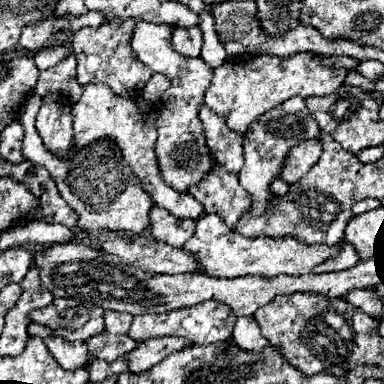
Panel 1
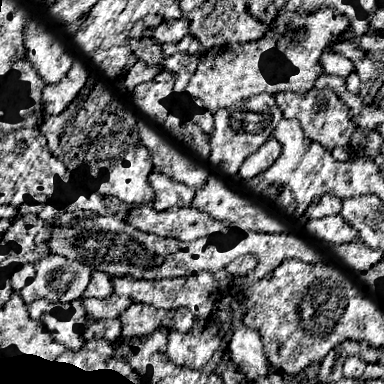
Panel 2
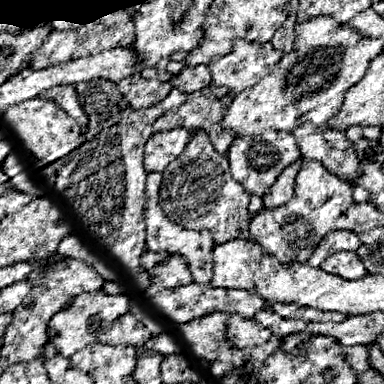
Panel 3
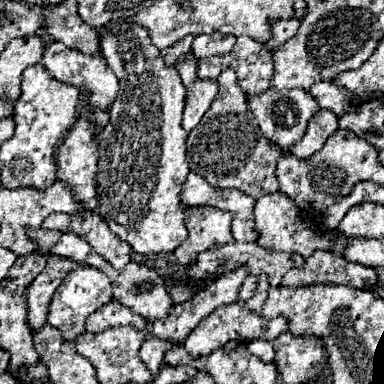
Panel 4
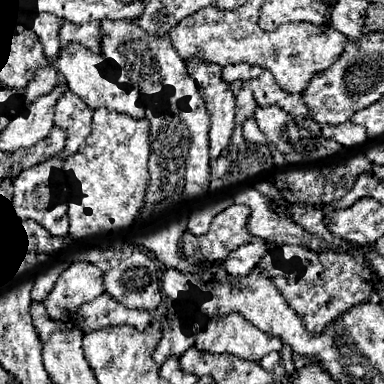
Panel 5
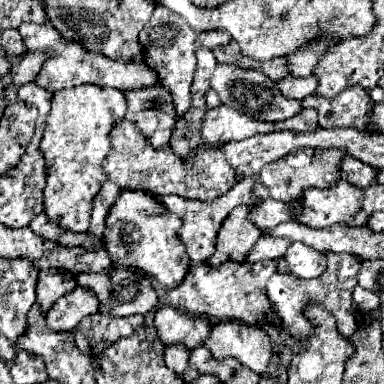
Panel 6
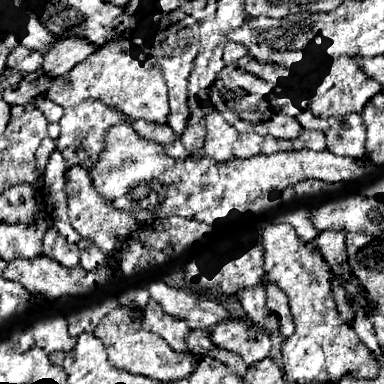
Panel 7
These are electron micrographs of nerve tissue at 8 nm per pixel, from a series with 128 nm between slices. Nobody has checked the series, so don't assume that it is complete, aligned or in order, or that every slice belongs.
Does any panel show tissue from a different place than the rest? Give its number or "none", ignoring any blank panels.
none

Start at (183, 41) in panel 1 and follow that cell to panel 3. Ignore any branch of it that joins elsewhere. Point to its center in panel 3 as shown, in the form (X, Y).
(190, 80)

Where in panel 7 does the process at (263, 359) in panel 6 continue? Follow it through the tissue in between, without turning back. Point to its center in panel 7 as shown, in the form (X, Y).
(253, 346)

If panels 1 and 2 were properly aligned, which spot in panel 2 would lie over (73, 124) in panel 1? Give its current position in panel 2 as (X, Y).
(74, 78)

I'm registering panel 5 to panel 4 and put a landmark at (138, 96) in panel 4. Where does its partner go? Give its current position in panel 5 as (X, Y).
(161, 132)

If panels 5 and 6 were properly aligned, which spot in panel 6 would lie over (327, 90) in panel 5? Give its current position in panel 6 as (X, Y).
(288, 50)

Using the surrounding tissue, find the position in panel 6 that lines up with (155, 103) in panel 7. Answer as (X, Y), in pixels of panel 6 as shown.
(149, 89)

